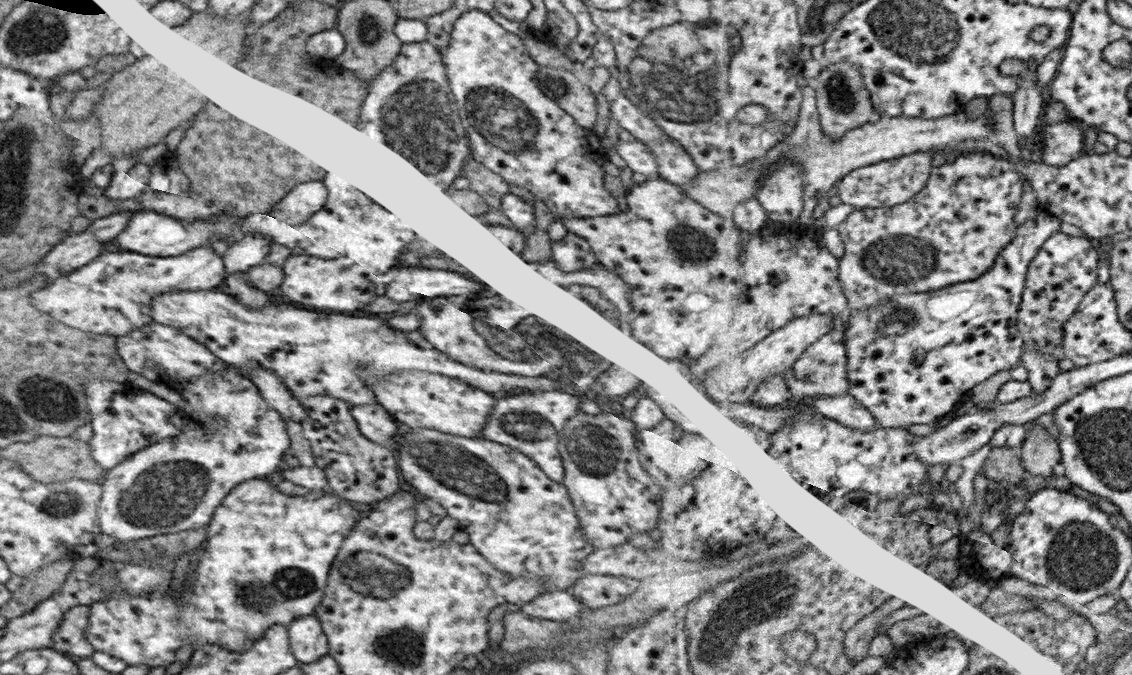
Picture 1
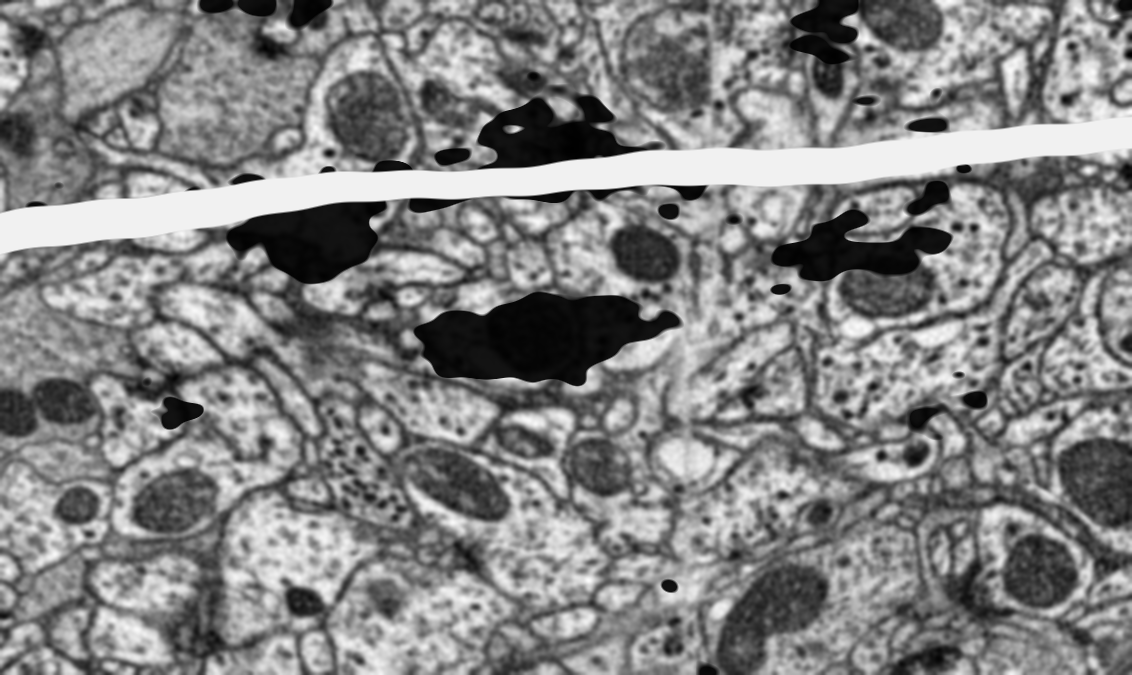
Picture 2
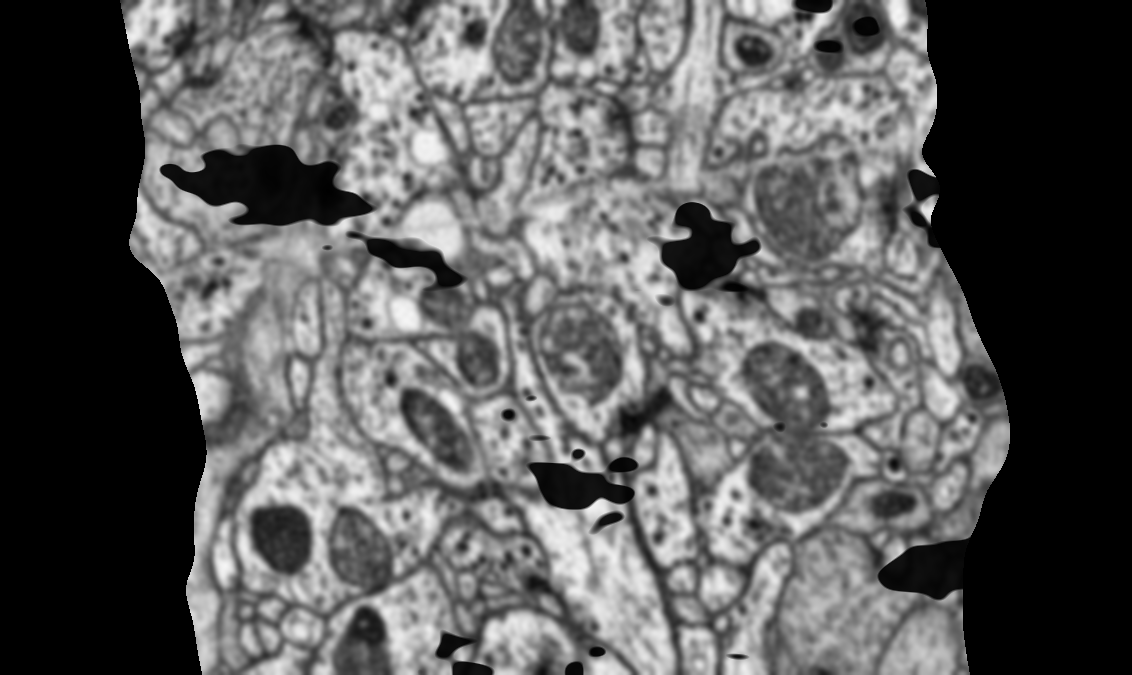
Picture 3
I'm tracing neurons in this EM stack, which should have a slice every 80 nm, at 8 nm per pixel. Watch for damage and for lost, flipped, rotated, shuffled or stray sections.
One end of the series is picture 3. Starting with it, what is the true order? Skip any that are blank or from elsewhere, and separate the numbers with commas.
3, 1, 2

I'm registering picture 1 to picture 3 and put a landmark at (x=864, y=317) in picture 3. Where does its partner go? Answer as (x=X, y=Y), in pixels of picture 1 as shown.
(x=559, y=36)

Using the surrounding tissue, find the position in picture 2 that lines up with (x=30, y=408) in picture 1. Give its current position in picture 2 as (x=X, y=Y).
(x=46, y=411)

